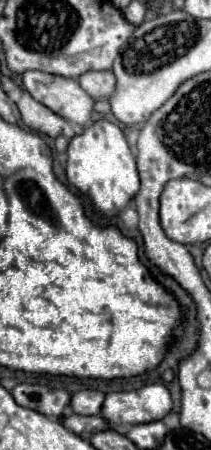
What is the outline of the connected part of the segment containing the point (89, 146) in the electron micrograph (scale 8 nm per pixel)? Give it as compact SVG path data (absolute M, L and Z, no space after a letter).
M98 118L92 126L84 128L82 134L76 134L68 144L68 162L66 176L72 186L76 186L82 194L86 194L94 206L110 216L118 214L130 198L140 190L136 158L130 152L124 132L110 120Z

